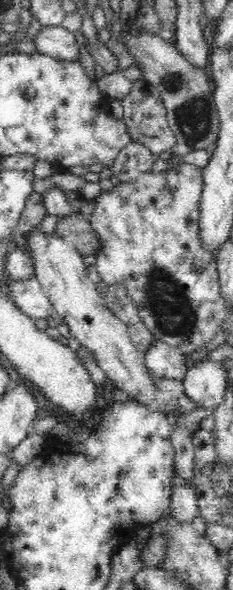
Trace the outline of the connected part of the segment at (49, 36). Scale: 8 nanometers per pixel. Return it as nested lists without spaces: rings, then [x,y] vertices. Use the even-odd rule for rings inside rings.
[[[61,25],[42,26],[32,39],[36,51],[58,59],[78,59],[78,43],[74,34]]]

